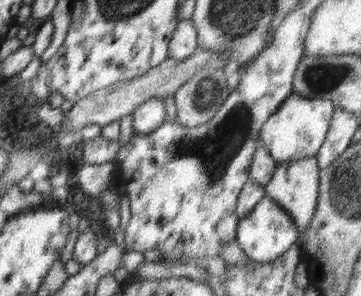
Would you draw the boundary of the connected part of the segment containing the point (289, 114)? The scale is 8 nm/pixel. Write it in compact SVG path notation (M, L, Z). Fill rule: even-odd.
M291 93L280 107L261 128L259 142L267 148L276 164L284 164L289 160L303 160L316 156L329 132L335 105L330 100L310 98Z

